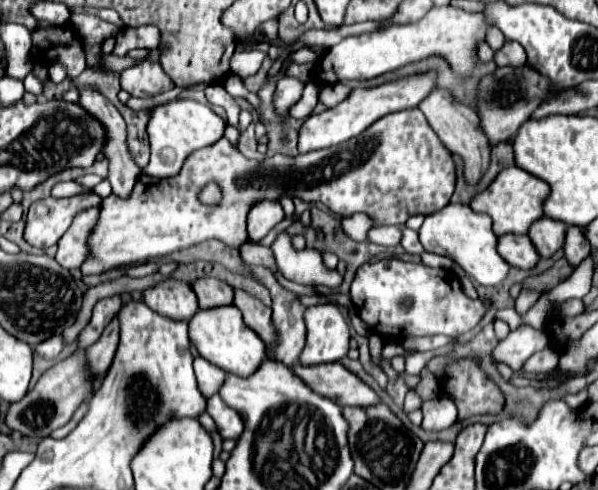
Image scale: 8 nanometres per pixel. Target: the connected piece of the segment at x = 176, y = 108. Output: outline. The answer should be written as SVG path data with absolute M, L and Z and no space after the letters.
M174 99L166 105L156 107L152 111L152 117L148 123L152 157L150 157L148 167L142 169L142 173L150 175L150 177L158 177L158 179L178 173L178 169L182 169L182 163L190 153L194 153L206 145L214 145L218 139L222 139L224 129L226 129L226 121L222 117L218 117L208 105L202 105L198 101Z

